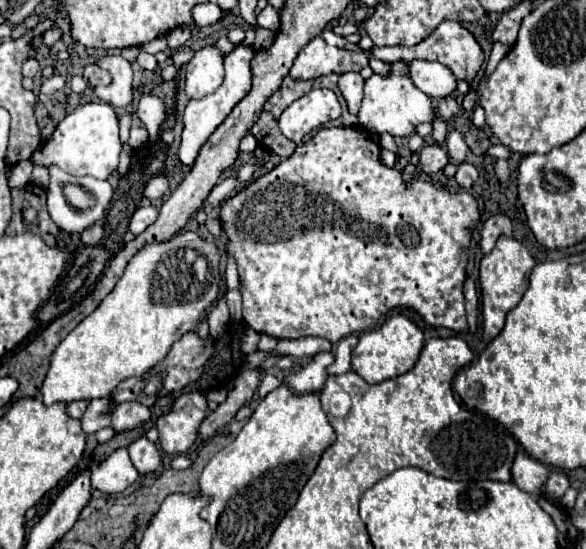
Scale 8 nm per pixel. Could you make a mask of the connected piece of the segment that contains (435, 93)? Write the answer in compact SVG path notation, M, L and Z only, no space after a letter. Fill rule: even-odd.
M413 61L409 63L409 67L413 83L429 97L445 99L457 89L457 77L451 73L449 67L437 61Z

